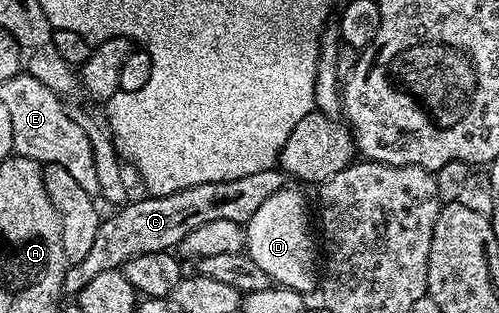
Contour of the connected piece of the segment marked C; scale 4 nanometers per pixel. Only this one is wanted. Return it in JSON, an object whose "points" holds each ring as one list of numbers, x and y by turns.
{"points":[[266,169,253,171,253,175,245,175,232,181,217,183,201,183,193,187,179,189,164,197,143,195,140,201,128,200,122,207,100,220,97,236,93,239,93,247,85,255,85,259,72,261,65,271,63,292,77,295,86,284,93,283,101,271,119,269,129,259,137,259,137,255,149,255,174,250,183,242,189,231,197,231,197,227,205,227,205,223,213,223,217,219,229,219,229,223,246,226,249,219,257,212,257,207,265,203,277,191,288,188,289,178,282,169]]}

